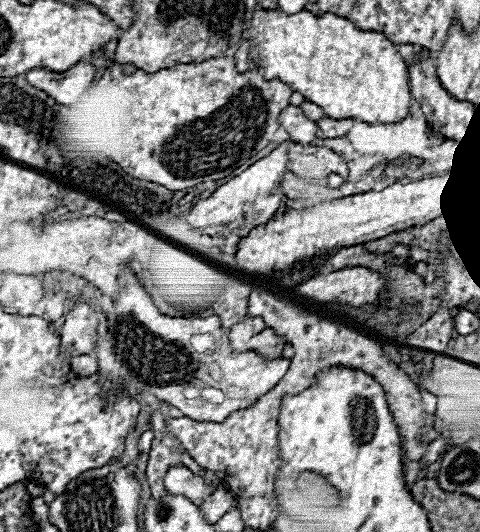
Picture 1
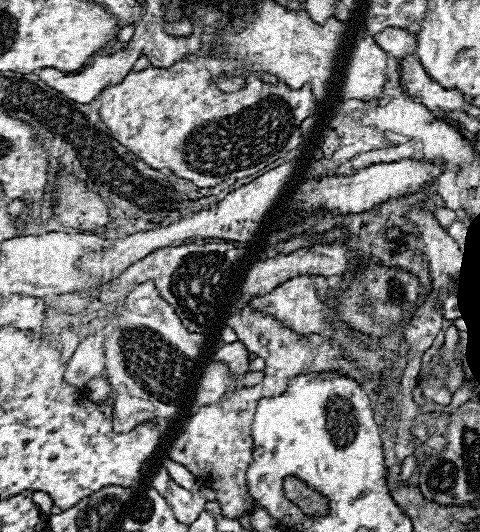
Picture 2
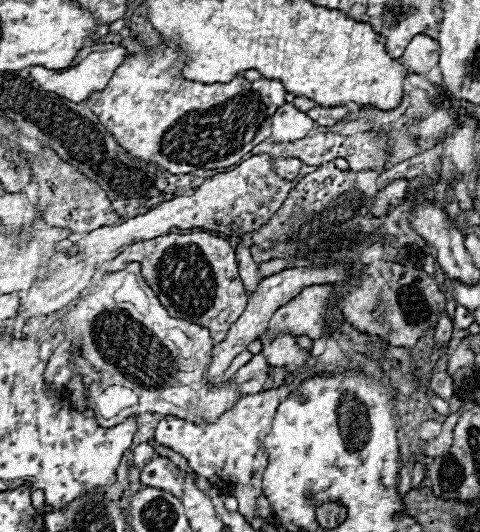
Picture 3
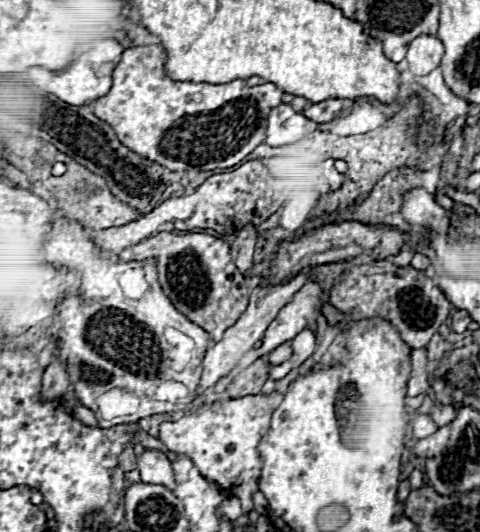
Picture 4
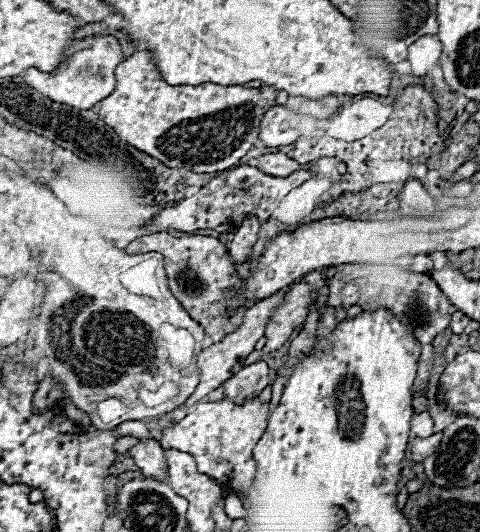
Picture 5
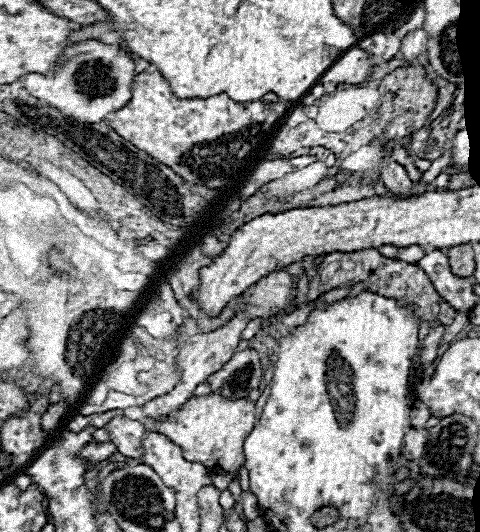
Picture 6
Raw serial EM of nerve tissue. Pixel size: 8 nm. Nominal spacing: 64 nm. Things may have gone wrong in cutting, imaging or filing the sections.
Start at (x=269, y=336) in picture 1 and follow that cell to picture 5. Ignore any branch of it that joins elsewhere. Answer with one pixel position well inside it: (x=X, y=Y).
(x=254, y=379)

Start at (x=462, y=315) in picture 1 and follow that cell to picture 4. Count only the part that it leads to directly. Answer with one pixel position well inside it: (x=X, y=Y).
(x=460, y=321)

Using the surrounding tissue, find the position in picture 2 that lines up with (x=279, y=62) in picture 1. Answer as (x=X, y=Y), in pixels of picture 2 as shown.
(x=307, y=70)

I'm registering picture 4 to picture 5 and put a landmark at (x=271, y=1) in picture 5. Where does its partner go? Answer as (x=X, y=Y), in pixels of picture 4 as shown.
(x=271, y=1)

